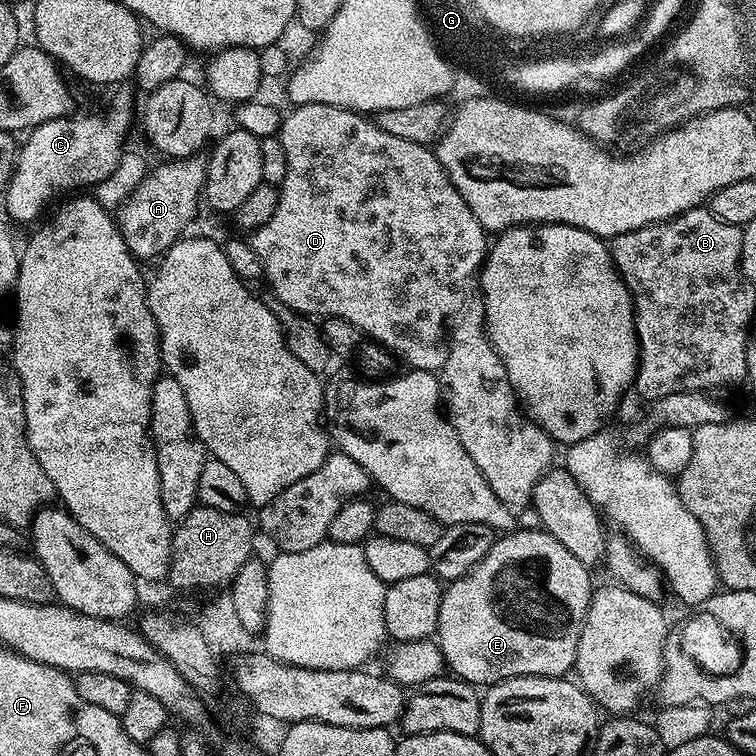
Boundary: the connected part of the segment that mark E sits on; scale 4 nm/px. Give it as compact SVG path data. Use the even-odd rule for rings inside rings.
M514 530L509 534L501 535L490 546L486 558L478 562L466 575L457 580L451 581L444 588L444 597L438 610L438 626L436 627L435 641L440 646L440 652L444 655L444 663L447 671L453 677L466 681L473 686L491 686L519 676L559 676L567 677L575 669L576 655L578 654L578 638L582 638L582 622L586 622L586 610L592 601L594 583L588 577L589 565L578 562L558 538L554 538L550 533L543 530Z

